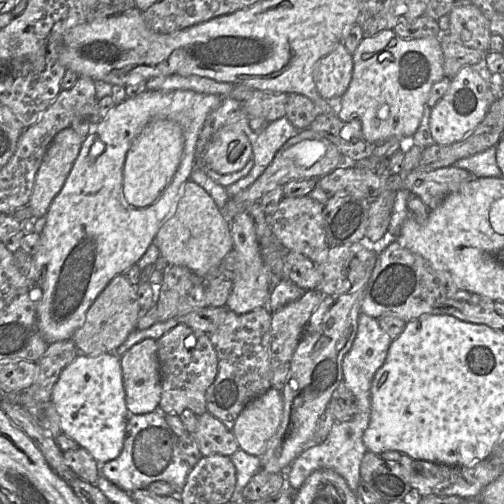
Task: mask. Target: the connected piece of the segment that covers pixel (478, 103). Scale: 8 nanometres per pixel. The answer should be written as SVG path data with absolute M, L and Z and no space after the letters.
M471 66L462 67L451 78L447 92L431 110L429 126L435 144L451 145L470 135L487 115L495 99L491 87L476 69Z

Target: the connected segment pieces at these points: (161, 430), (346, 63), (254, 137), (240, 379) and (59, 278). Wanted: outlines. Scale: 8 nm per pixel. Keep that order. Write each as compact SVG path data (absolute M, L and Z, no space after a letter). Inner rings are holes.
M160 410L146 414L129 413L120 455L100 464L100 475L130 494L135 490L147 488L154 481L162 480L171 484L178 496L190 470L191 467L183 460L180 453L178 437Z
M342 42L338 43L315 66L313 77L319 95L337 99L347 90L353 74L352 54Z
M286 116L269 122L264 131L259 134L255 133L246 124L234 123L233 125L238 125L249 139L252 146L254 165L245 177L225 187L230 198L254 183L269 166L279 149L297 131Z
M259 307L245 314L228 309L222 323L209 334L218 360L218 371L206 392L206 412L232 431L237 417L247 404L271 387L271 313Z
M146 90L134 98L126 98L116 104L83 138L73 167L45 215L46 223L40 233L40 244L32 256L34 267L40 276L37 285L42 290L42 297L36 310L38 327L48 343L72 339L74 332L84 324L88 309L108 283L115 276L123 274L132 265L137 264L154 242L156 233L168 216L176 196L196 167L195 149L203 124L222 100L223 97L218 95L201 94L190 90L167 92ZM156 119L169 119L182 128L183 153L174 175L154 203L145 208L127 208L121 202L126 155L133 140L145 126Z

